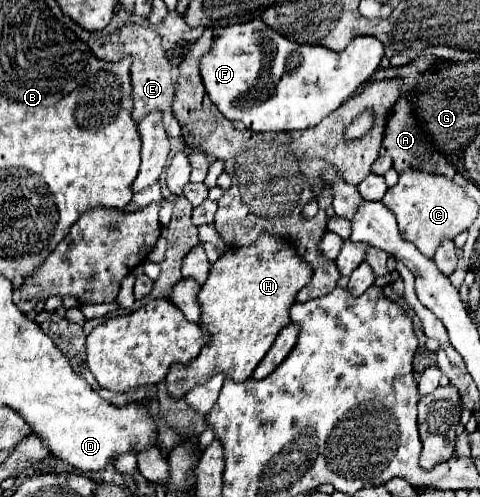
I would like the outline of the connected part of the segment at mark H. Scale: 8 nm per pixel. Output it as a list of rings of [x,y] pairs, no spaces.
[[[262,235],[254,245],[226,251],[210,269],[206,283],[198,293],[202,309],[200,327],[210,335],[200,355],[188,363],[170,367],[166,375],[168,393],[178,399],[194,385],[206,383],[212,375],[224,373],[234,381],[252,377],[256,365],[272,347],[280,329],[290,323],[290,307],[296,293],[310,281],[312,269],[284,239]]]

